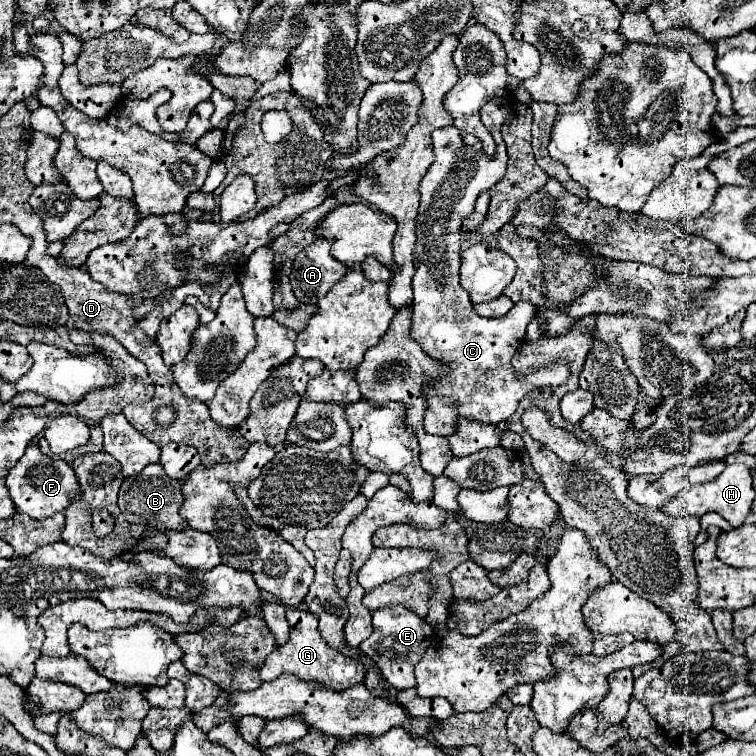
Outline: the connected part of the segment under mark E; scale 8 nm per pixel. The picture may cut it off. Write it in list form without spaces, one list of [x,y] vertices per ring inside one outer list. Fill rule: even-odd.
[[[388,606],[382,610],[376,610],[372,616],[374,632],[360,644],[360,650],[372,658],[378,664],[378,670],[382,678],[396,690],[406,690],[416,686],[414,678],[414,666],[424,656],[424,650],[432,642],[434,628],[424,622],[418,614],[412,614],[404,606]]]

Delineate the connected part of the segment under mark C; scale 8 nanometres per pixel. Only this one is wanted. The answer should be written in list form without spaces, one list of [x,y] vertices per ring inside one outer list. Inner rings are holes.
[[[492,98],[486,102],[480,111],[482,124],[492,134],[496,145],[496,158],[488,158],[482,152],[482,144],[476,136],[460,132],[458,128],[438,128],[432,132],[432,146],[434,146],[434,164],[428,168],[424,178],[420,180],[418,192],[420,192],[420,208],[418,208],[418,220],[416,220],[416,274],[412,278],[412,290],[414,290],[414,314],[412,314],[412,338],[422,346],[422,350],[438,360],[448,364],[448,374],[440,376],[438,380],[422,386],[422,396],[428,404],[424,414],[424,428],[428,434],[436,436],[450,436],[456,430],[456,420],[462,414],[468,420],[476,420],[482,424],[498,424],[508,420],[514,410],[518,408],[518,402],[532,390],[542,386],[560,386],[570,376],[566,362],[552,362],[545,368],[526,376],[516,378],[512,370],[512,356],[518,350],[520,342],[524,340],[526,326],[536,314],[536,306],[528,302],[518,302],[512,306],[512,310],[500,318],[482,318],[474,312],[468,292],[460,286],[460,232],[462,232],[462,220],[468,218],[468,214],[474,208],[474,202],[480,192],[490,190],[506,172],[506,144],[500,136],[500,128],[504,118],[508,116],[510,100],[508,98]]]

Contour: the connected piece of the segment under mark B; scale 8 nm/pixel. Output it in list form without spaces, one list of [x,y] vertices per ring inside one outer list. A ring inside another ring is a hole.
[[[160,464],[146,466],[140,474],[126,478],[120,486],[118,508],[122,510],[122,514],[126,516],[128,522],[160,526],[160,528],[168,528],[168,530],[184,530],[184,528],[188,528],[188,524],[180,516],[180,506],[182,506],[180,482],[174,478],[168,478]]]

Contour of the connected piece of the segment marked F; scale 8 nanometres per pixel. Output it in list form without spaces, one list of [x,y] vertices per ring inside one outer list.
[[[30,442],[24,456],[10,468],[10,472],[6,476],[6,486],[10,490],[10,496],[16,504],[16,508],[36,520],[62,512],[64,508],[68,508],[72,504],[72,500],[80,492],[80,484],[74,476],[74,470],[70,468],[70,464],[66,464],[64,460],[48,458],[46,454],[40,452],[36,442]]]

